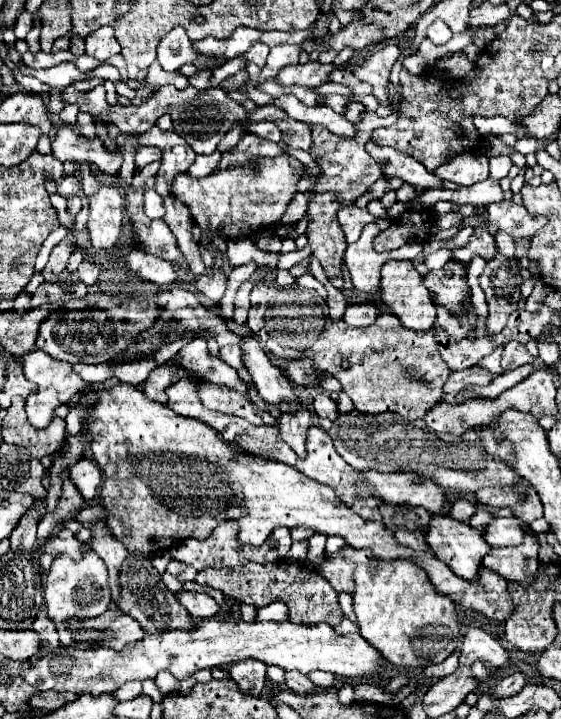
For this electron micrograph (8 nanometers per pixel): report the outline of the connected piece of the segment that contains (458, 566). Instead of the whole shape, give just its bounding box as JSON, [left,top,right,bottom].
[426,515,490,581]

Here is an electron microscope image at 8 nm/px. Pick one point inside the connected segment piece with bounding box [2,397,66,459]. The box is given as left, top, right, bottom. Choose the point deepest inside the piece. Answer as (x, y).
(16, 429)

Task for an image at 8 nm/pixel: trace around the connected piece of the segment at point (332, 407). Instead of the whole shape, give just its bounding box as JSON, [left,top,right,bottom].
[314,393,338,419]

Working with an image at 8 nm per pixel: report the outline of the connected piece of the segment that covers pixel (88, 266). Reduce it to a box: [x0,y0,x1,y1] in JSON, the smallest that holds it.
[78,261,100,285]

